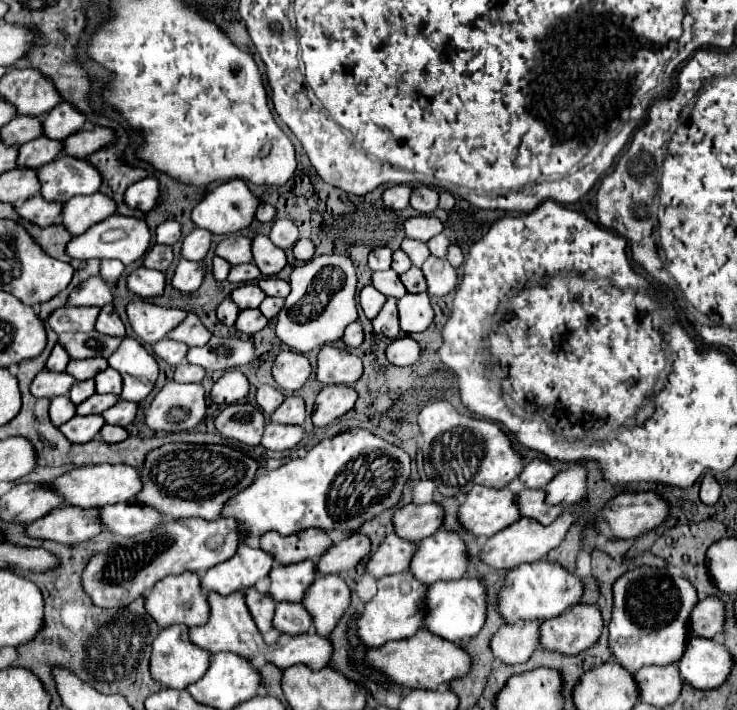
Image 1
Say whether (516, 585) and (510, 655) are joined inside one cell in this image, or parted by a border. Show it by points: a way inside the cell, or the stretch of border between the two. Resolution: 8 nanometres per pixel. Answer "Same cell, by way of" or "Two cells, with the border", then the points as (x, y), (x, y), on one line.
Two cells, with the border (504, 622), (516, 623), (520, 622), (520, 620), (531, 619), (538, 619), (543, 621)

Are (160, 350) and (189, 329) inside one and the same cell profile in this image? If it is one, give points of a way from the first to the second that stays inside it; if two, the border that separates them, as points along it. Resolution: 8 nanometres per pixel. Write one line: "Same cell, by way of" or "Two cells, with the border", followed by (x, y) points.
Two cells, with the border (167, 336), (169, 339), (174, 339), (175, 341), (186, 343), (186, 346), (189, 346), (190, 348)

